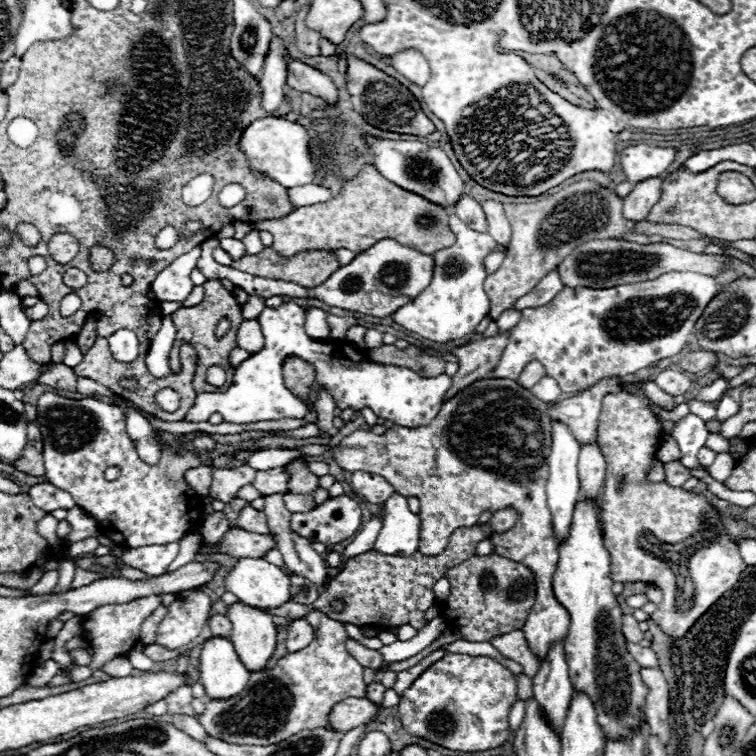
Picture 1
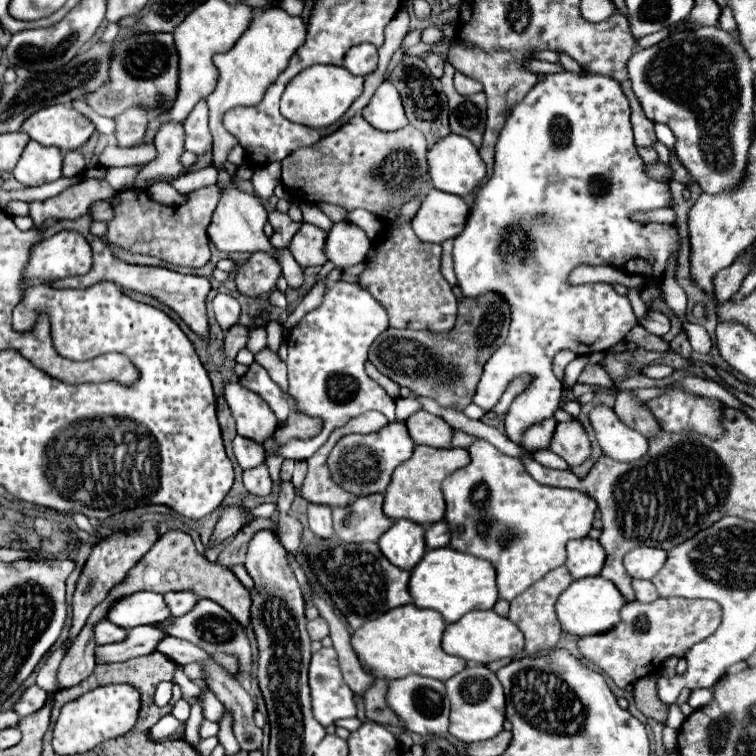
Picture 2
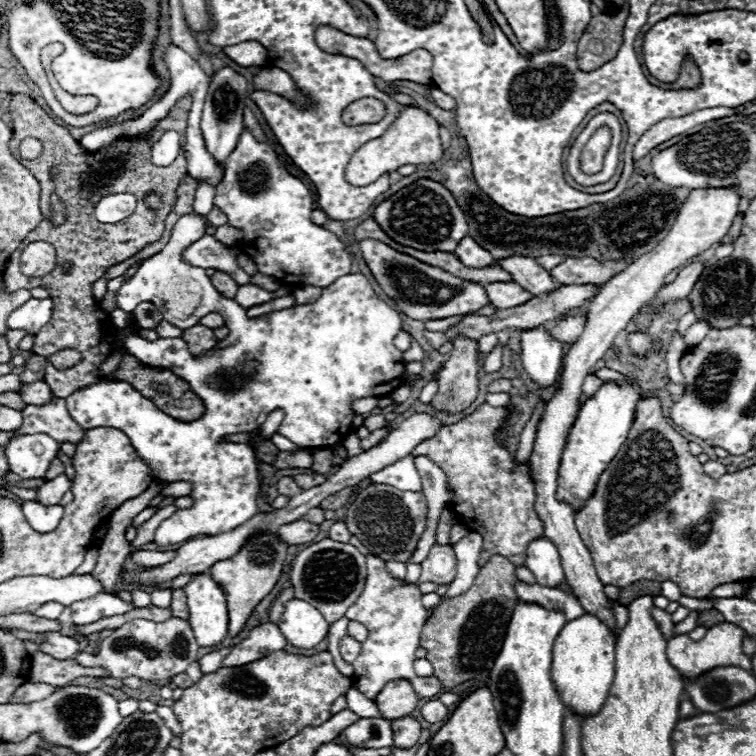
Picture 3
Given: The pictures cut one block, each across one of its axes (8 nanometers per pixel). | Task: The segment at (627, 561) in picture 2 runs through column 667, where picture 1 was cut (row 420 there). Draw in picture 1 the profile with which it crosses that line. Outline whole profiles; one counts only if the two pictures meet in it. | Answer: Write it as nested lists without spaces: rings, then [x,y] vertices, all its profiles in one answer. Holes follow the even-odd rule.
[[[552,420],[552,452],[548,456],[548,468],[550,468],[550,476],[546,480],[546,494],[548,494],[548,506],[552,512],[552,522],[554,522],[554,532],[558,542],[562,542],[568,534],[570,528],[570,520],[572,520],[572,512],[574,512],[574,504],[580,498],[580,478],[578,478],[578,454],[580,454],[580,444],[578,440],[572,436],[570,428],[562,422],[554,422]]]

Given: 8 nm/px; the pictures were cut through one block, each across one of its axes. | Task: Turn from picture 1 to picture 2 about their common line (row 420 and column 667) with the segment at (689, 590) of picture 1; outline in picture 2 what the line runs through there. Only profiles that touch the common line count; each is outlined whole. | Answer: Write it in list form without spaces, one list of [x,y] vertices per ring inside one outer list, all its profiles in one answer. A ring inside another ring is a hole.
[[[658,598],[656,602],[628,602],[622,620],[612,630],[602,634],[582,636],[578,640],[580,654],[606,672],[618,688],[634,684],[638,678],[656,674],[670,656],[682,658],[694,644],[702,642],[720,624],[720,606],[712,600],[686,600],[686,598]]]

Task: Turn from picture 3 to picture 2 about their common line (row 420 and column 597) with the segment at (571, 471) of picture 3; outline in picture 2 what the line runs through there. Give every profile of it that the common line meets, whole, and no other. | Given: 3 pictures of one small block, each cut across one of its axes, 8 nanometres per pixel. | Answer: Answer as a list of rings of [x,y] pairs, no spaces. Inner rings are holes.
[[[602,576],[592,578],[580,578],[574,580],[556,602],[556,614],[562,624],[564,632],[586,636],[586,634],[600,634],[612,630],[620,622],[620,608],[626,604],[626,598],[620,594],[620,590]]]

